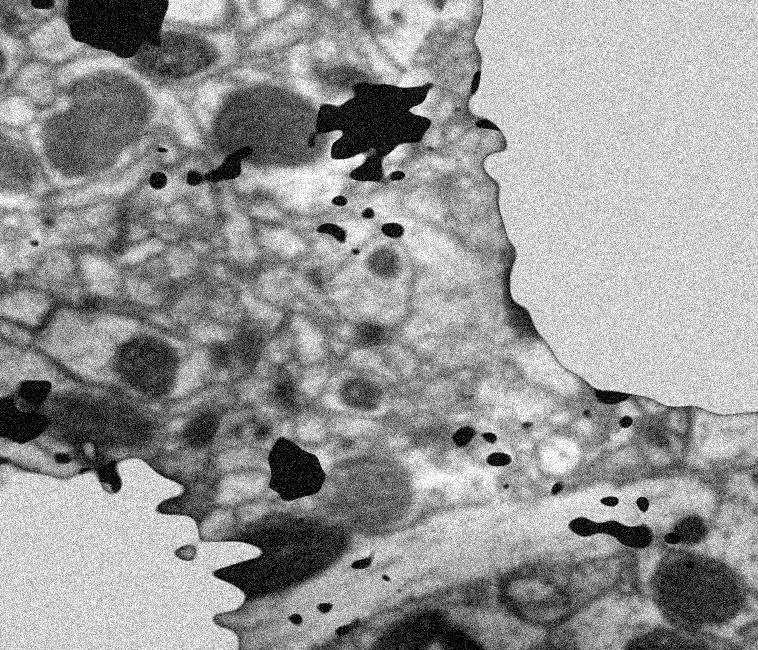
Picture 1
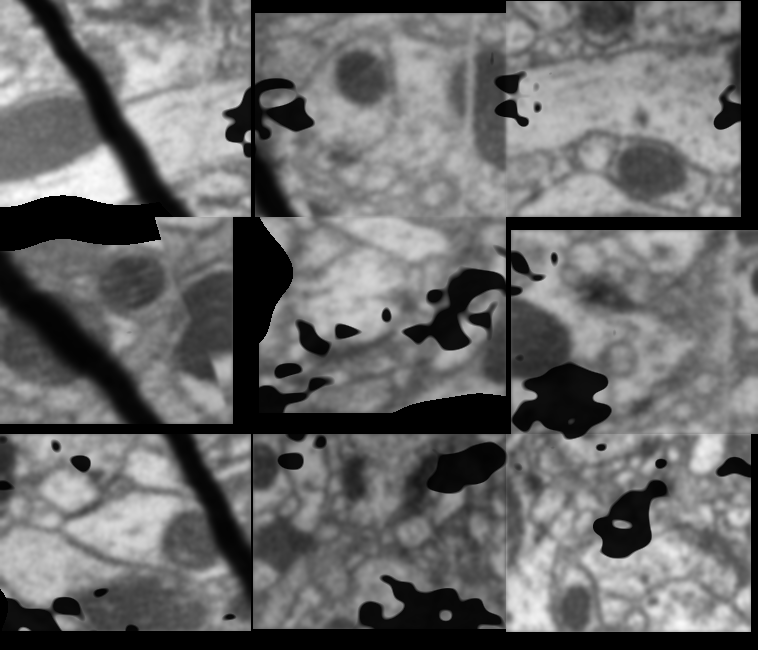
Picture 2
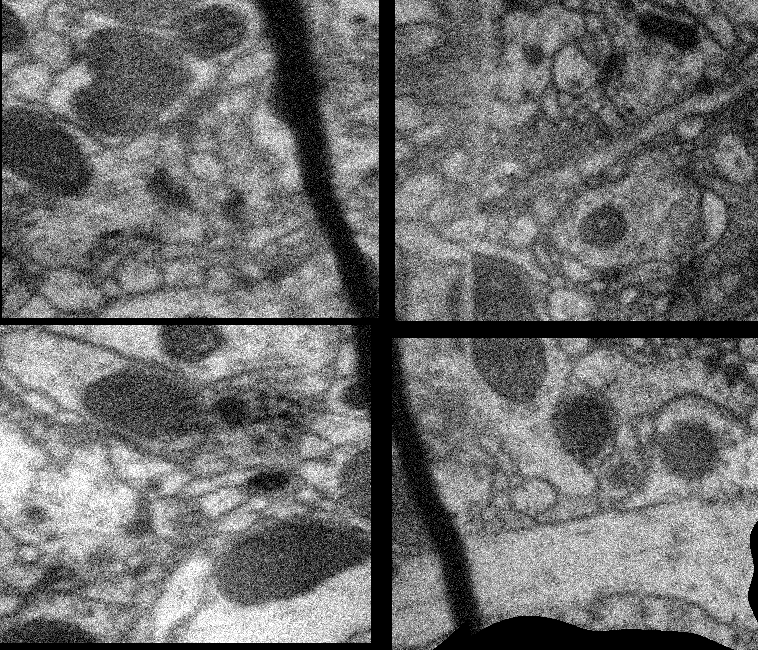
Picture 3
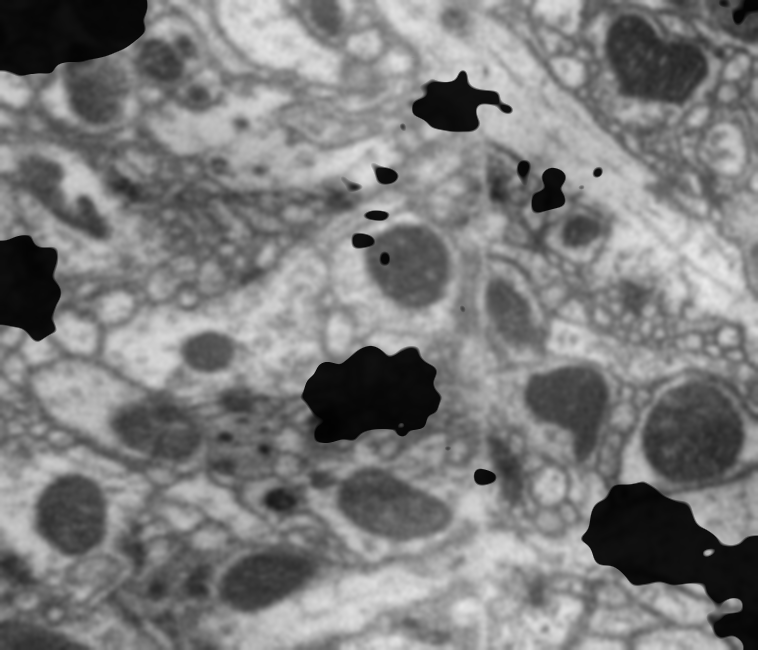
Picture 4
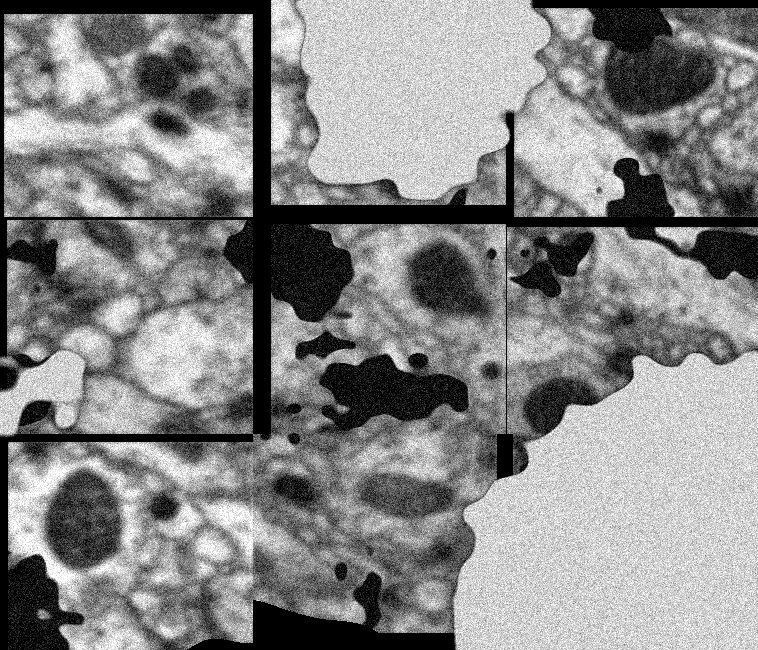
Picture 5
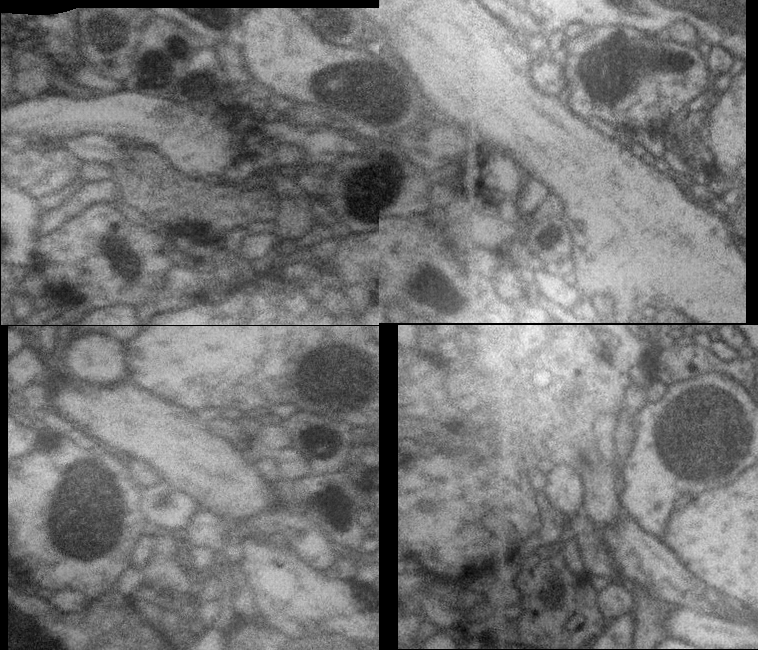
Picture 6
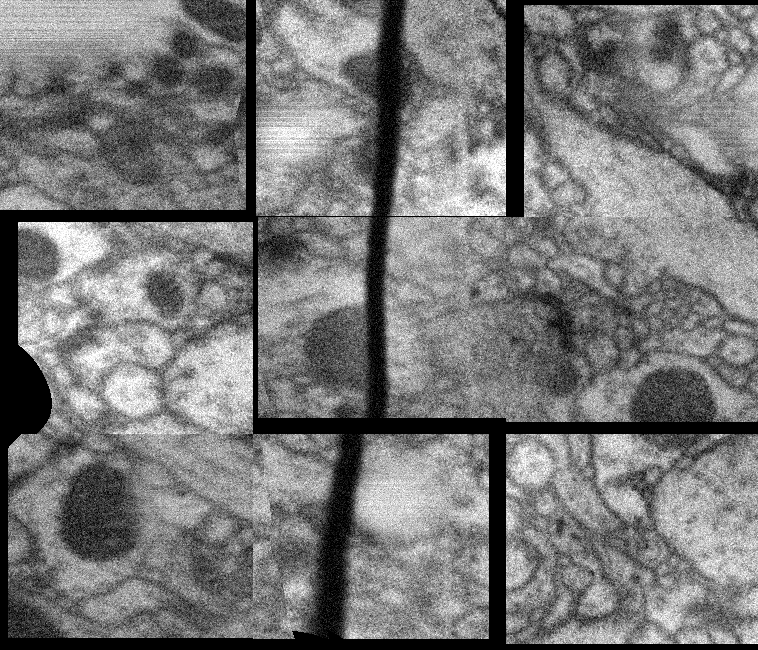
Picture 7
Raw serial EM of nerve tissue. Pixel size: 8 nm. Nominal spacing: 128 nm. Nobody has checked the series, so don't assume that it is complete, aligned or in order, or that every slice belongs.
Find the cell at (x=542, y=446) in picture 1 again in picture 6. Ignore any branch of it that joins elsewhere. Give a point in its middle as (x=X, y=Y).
(x=565, y=487)

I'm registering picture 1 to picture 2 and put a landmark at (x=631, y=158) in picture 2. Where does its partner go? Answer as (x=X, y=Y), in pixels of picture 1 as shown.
(x=676, y=577)

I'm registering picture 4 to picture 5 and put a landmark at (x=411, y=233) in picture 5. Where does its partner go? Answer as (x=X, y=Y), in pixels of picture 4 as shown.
(x=393, y=226)

